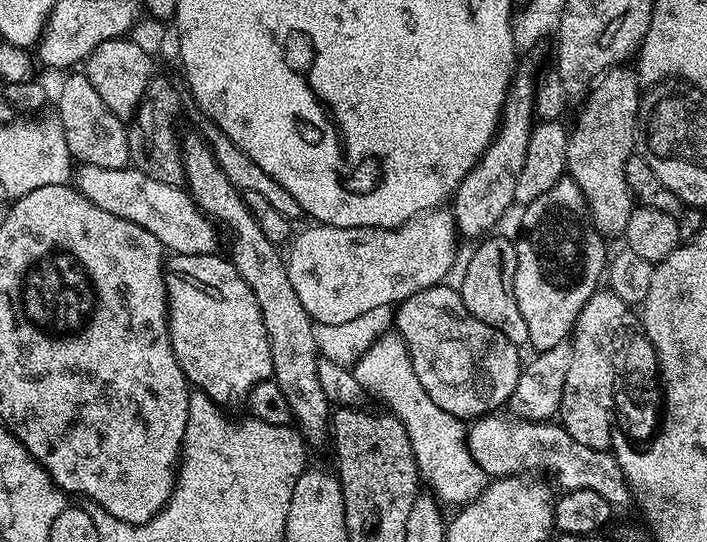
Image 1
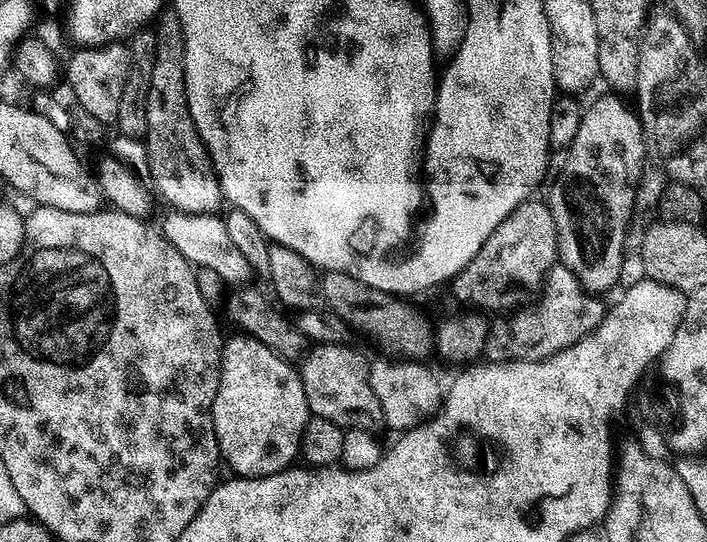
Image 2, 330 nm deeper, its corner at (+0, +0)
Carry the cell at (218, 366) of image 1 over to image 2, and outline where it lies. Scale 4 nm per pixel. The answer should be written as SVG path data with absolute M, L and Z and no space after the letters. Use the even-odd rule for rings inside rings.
M235 334L223 341L222 355L220 358L220 385L218 386L218 394L214 398L214 406L212 407L212 421L214 422L214 430L218 438L218 446L220 447L220 454L225 465L228 464L233 468L237 477L243 478L246 476L269 476L275 472L283 472L284 469L293 467L294 461L300 456L300 439L304 433L304 427L308 424L309 410L308 403L306 402L306 394L304 387L300 381L300 373L295 367L292 368L287 359L279 356L272 349L268 348L262 342L258 342L252 336L247 334Z

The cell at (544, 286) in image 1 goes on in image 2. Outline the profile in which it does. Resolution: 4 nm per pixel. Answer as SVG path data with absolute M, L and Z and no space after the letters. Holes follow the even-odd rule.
M607 94L608 96L600 96L592 105L584 108L584 117L582 118L582 126L578 126L578 134L574 134L574 142L569 144L566 149L568 157L564 160L564 169L560 172L560 177L556 180L556 185L552 188L552 193L546 196L546 203L552 209L552 217L554 218L554 226L558 234L558 250L560 251L559 263L565 264L579 280L583 281L585 288L590 292L604 294L607 288L616 288L620 283L620 271L622 270L622 258L624 257L626 247L624 239L627 234L627 226L632 218L632 207L635 204L635 191L638 190L638 182L643 168L646 165L644 158L644 148L646 152L646 141L644 138L644 127L640 121L639 111L634 110L631 103L628 104L623 95Z

